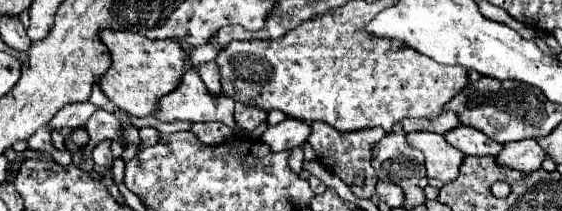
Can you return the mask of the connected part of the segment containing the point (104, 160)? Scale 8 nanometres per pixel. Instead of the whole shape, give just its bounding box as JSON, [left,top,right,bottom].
[93,140,111,166]

